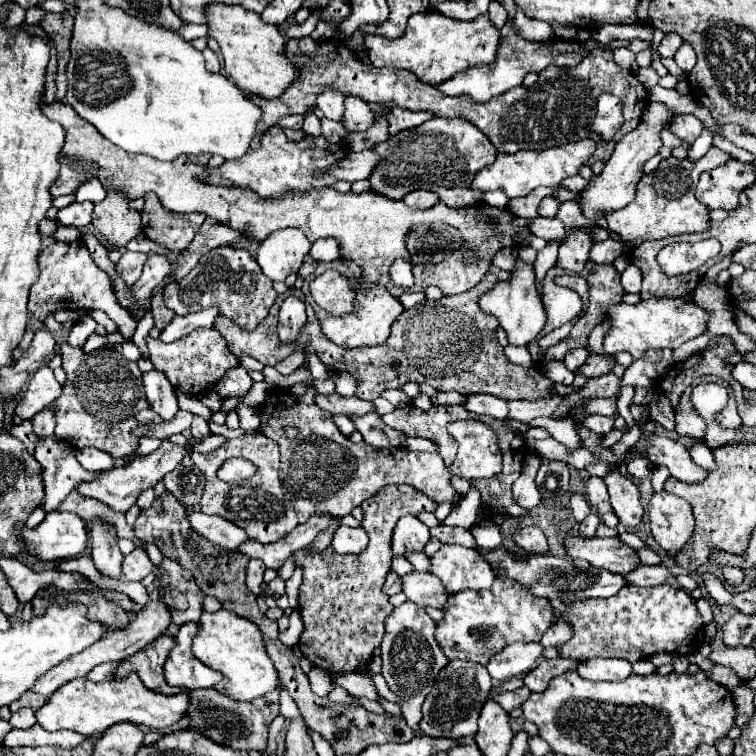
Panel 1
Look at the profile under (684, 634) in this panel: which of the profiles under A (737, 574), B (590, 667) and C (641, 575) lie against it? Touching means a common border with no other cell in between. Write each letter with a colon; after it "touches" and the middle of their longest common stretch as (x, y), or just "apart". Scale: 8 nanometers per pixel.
A: apart
B: touches (606, 657)
C: touches (646, 586)

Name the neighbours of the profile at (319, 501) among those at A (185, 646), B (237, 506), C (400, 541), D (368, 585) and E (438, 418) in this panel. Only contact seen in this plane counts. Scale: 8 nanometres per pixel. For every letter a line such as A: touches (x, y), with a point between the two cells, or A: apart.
A: apart
B: touches (278, 470)
C: apart
D: touches (401, 484)
E: touches (444, 462)

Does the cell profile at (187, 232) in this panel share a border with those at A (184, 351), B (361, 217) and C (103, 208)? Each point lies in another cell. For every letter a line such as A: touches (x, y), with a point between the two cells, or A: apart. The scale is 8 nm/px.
A: apart
B: touches (182, 213)
C: touches (140, 222)

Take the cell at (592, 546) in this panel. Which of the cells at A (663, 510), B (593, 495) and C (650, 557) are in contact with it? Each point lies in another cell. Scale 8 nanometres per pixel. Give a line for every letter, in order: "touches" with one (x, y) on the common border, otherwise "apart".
A: apart
B: apart
C: touches (639, 558)

